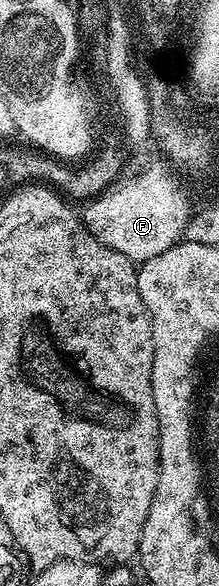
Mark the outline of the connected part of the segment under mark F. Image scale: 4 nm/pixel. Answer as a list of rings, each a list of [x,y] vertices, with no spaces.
[[[150,165],[143,173],[138,171],[119,180],[88,203],[86,222],[90,234],[104,247],[112,247],[112,251],[135,263],[164,255],[168,247],[177,245],[183,240],[192,216],[190,201],[182,190],[183,182],[162,165]]]

